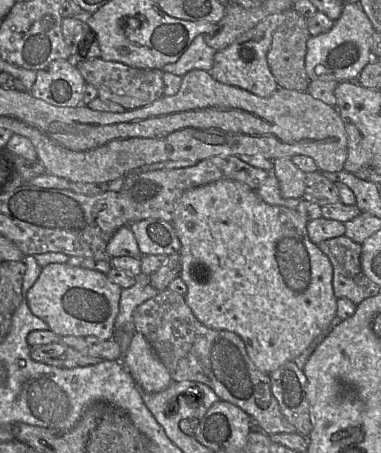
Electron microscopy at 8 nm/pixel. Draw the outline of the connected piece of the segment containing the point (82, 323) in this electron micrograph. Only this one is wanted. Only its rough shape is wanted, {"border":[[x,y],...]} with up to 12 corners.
{"border":[[51,263],[27,304],[58,337],[115,337],[122,288]]}

